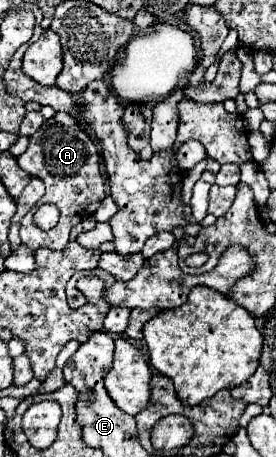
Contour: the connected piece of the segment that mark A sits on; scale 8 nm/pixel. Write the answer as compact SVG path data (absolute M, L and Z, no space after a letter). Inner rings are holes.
M57 112L51 120L45 120L45 124L31 136L29 148L25 154L17 158L17 164L31 176L41 178L47 186L47 192L43 196L43 204L51 202L57 204L61 210L59 224L51 230L41 230L33 222L33 214L29 212L23 218L21 224L21 240L25 246L37 250L37 248L49 248L49 250L63 250L69 242L69 232L75 224L83 222L85 218L93 216L101 200L105 198L105 180L99 170L99 154L95 142L89 138L89 134L79 126L75 118L69 114ZM43 144L47 144L47 154Z

